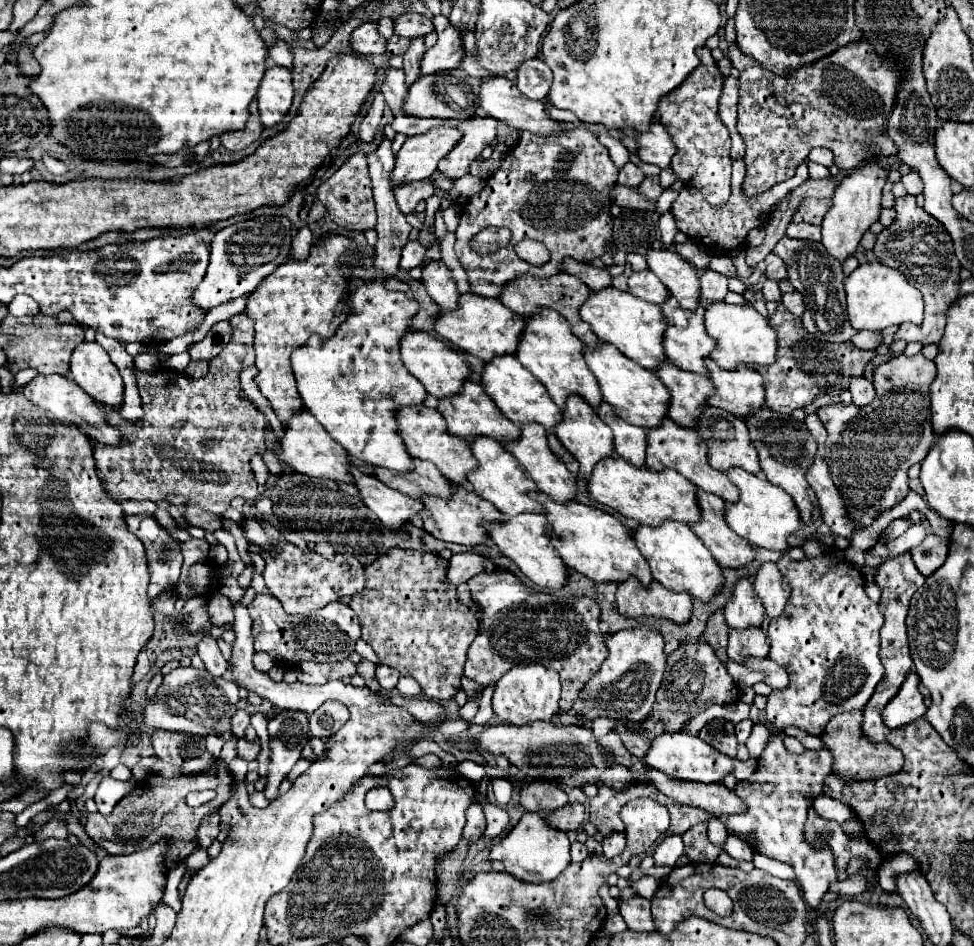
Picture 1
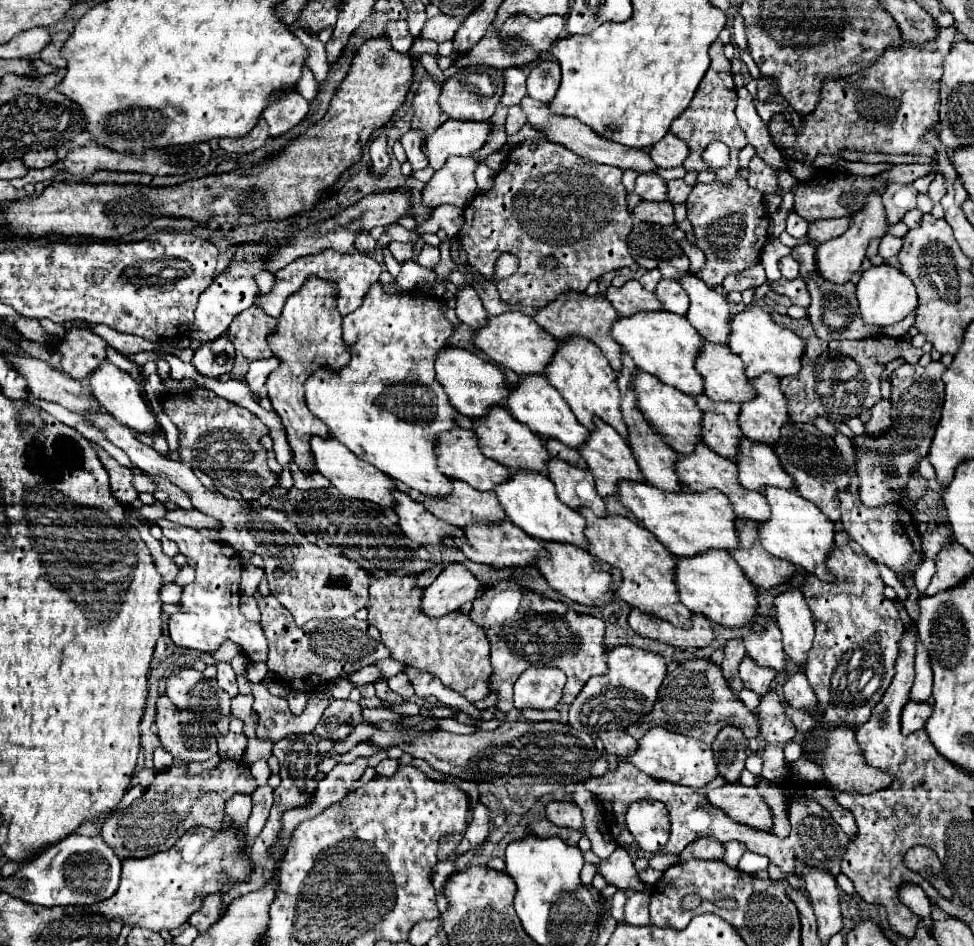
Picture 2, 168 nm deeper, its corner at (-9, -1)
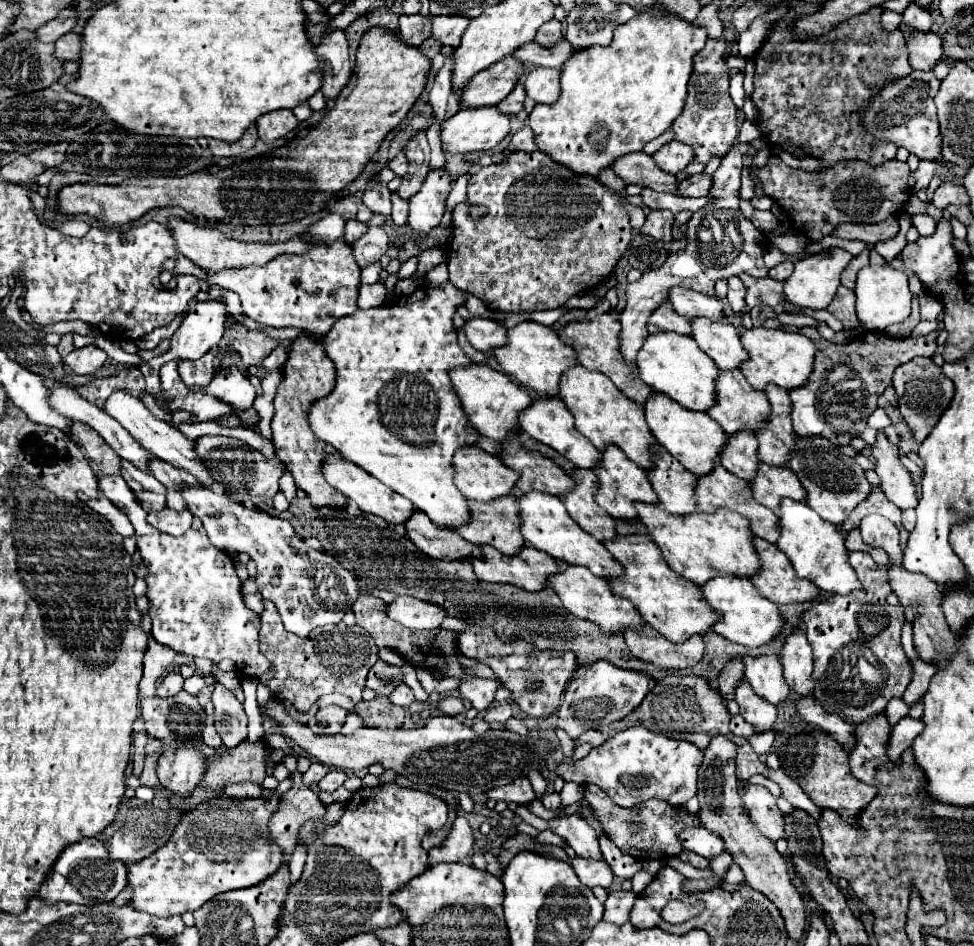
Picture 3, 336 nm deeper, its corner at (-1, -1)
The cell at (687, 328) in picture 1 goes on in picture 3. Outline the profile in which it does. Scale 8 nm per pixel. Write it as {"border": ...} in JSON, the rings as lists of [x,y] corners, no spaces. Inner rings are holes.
{"border":[[[720,370],[720,378],[716,380],[716,388],[718,388],[718,400],[716,400],[716,408],[712,408],[708,412],[710,418],[714,418],[726,434],[738,434],[742,430],[750,430],[750,432],[758,432],[764,422],[768,420],[770,416],[770,402],[766,398],[764,392],[758,392],[754,390],[742,372],[738,370],[732,370],[732,372],[726,372],[726,370]]]}

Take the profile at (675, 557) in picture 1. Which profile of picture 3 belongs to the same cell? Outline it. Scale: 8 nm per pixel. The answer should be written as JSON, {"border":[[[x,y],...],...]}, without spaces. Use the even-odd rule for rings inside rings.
{"border":[[[712,578],[712,582],[706,582],[702,588],[702,598],[712,604],[714,610],[722,614],[722,620],[716,622],[716,634],[728,638],[730,642],[748,646],[748,648],[758,648],[768,644],[772,638],[778,636],[784,618],[778,608],[778,604],[768,602],[748,578]]]}

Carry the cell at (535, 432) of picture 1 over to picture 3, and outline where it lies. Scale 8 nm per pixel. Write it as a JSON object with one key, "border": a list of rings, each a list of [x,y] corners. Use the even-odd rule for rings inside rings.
{"border":[[[576,470],[574,476],[574,490],[564,496],[564,504],[568,508],[568,514],[574,522],[600,542],[614,540],[616,538],[616,524],[614,520],[596,504],[594,494],[598,488],[598,478],[594,472],[588,470]]]}

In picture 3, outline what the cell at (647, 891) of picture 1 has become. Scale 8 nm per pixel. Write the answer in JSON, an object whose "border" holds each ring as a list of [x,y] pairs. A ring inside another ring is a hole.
{"border":[[[574,858],[570,862],[570,866],[574,868],[576,876],[580,878],[580,882],[588,888],[594,886],[602,886],[608,888],[612,884],[612,870],[604,860],[586,860],[586,858]]]}

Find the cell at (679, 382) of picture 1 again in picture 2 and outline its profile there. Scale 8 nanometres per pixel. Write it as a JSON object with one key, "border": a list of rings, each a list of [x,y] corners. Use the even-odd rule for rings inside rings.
{"border":[[[706,394],[694,396],[698,408],[704,412],[702,416],[702,442],[718,452],[724,458],[732,460],[736,454],[736,442],[740,442],[742,432],[738,426],[738,402],[714,402]]]}

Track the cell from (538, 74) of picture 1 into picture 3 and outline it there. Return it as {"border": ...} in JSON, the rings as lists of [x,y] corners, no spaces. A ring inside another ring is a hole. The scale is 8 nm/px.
{"border":[[[534,68],[526,76],[526,94],[542,104],[552,104],[560,98],[560,70],[556,68]]]}

